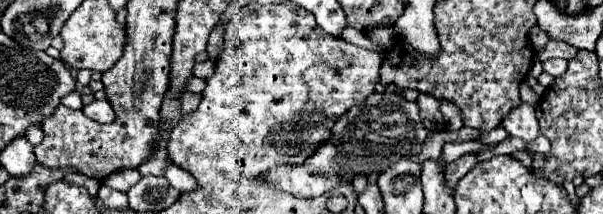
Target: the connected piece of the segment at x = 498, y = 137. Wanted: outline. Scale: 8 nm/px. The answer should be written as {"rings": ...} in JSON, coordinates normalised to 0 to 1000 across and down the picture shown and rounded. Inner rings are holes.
{"rings":[[[826,589],[823,607],[813,607],[813,617],[799,617],[799,626],[796,626],[789,654],[803,664],[803,673],[826,673],[826,664],[833,664],[839,636],[842,636],[842,626],[836,626],[836,607],[829,607],[829,589]]]}

